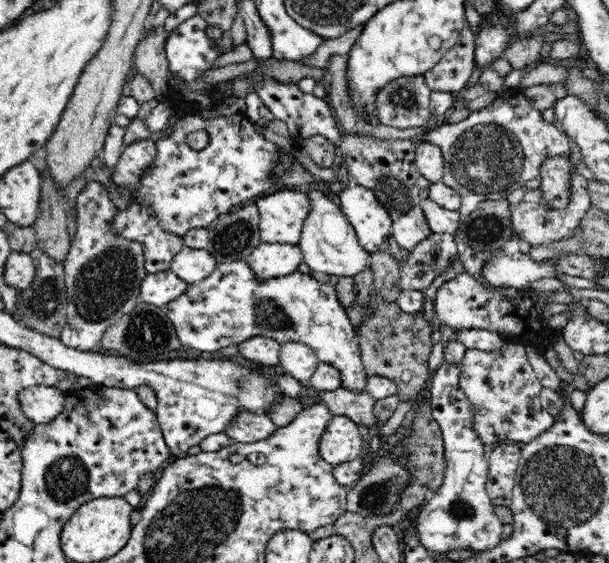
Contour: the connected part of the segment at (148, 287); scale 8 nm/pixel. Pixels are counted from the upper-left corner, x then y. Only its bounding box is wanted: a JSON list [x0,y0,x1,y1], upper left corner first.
[139,270,187,306]

